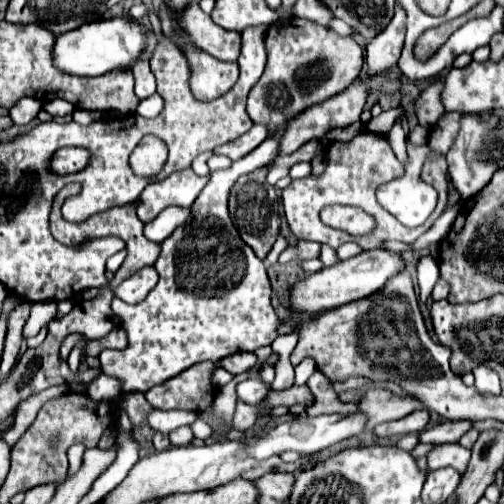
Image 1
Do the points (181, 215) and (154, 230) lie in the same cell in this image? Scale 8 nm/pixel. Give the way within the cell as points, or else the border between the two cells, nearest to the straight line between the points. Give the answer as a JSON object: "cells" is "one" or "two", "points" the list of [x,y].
{"cells":"one","points":[[167,220]]}

